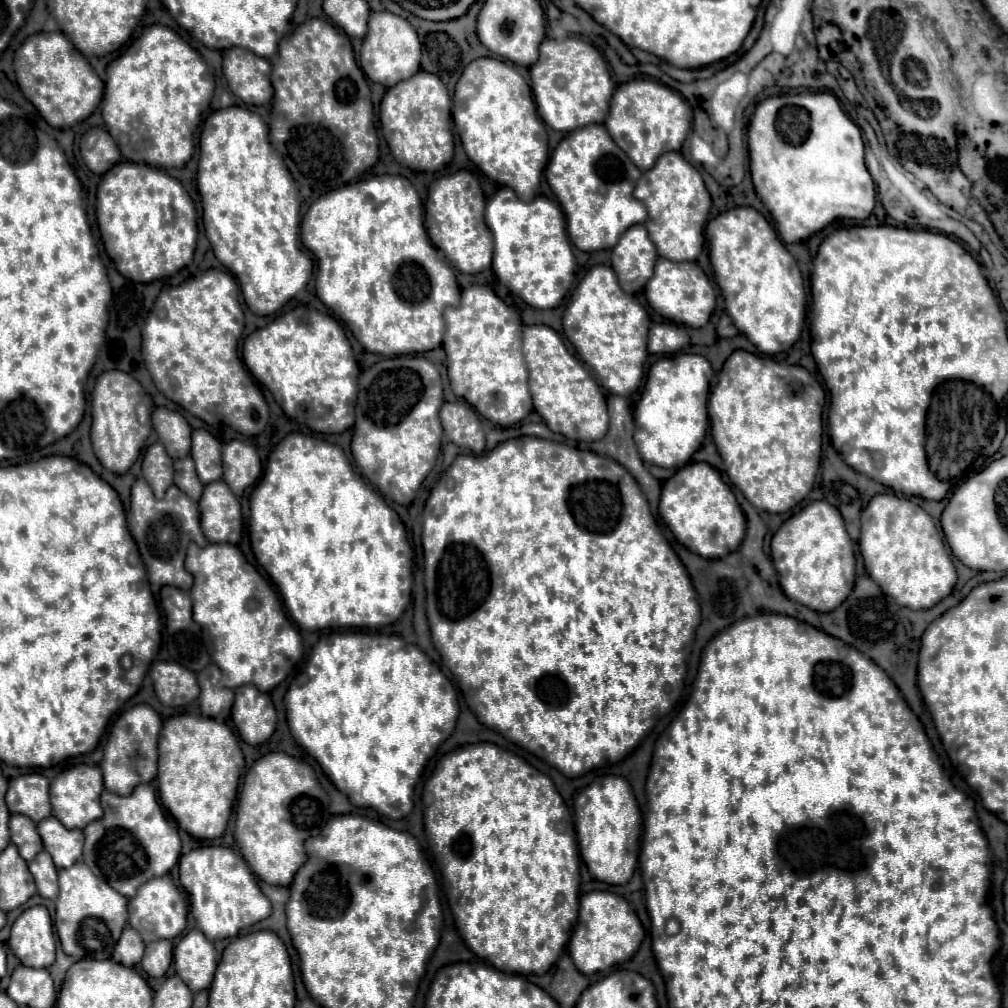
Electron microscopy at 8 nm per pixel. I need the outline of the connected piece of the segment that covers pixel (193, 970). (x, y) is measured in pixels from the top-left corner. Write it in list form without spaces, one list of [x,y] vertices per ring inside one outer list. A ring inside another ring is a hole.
[[[190,930],[180,938],[174,948],[176,974],[186,982],[192,992],[210,988],[216,970],[216,950],[200,930]]]

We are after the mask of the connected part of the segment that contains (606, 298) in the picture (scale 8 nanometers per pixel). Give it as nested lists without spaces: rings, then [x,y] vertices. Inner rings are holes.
[[[594,266],[582,278],[564,310],[562,328],[582,362],[604,382],[612,394],[630,396],[640,388],[644,378],[644,362],[648,356],[646,338],[650,318],[634,296],[620,290],[612,268]]]

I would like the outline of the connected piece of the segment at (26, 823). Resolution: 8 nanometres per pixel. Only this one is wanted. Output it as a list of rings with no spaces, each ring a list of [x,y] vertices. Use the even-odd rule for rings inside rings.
[[[22,814],[10,816],[10,838],[18,846],[18,852],[26,862],[30,862],[42,850],[36,824],[28,816],[22,816]]]

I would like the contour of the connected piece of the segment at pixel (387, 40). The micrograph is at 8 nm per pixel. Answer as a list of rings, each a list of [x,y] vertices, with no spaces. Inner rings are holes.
[[[372,12],[368,20],[368,34],[362,42],[360,50],[360,68],[364,74],[372,80],[378,82],[386,88],[394,86],[396,82],[410,78],[420,70],[420,56],[422,56],[422,46],[418,40],[416,30],[406,22],[404,18],[392,14],[392,12]]]

